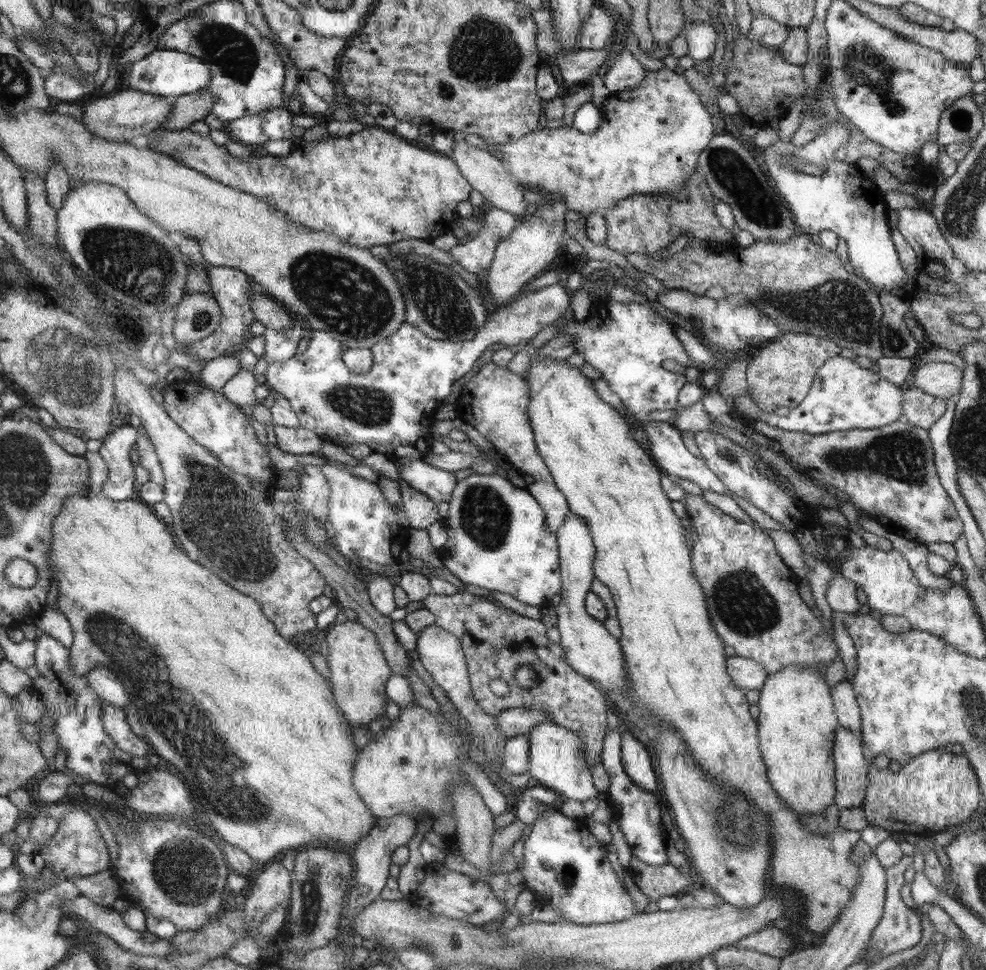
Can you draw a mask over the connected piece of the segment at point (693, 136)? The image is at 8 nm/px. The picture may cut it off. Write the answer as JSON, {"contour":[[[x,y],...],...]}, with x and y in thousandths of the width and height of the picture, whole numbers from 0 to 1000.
{"contour":[[[672,69],[668,73],[657,73],[645,93],[620,95],[618,104],[610,115],[609,131],[602,138],[590,138],[582,130],[570,130],[562,134],[548,132],[531,142],[513,148],[494,147],[499,159],[503,159],[516,178],[519,178],[534,195],[551,194],[564,199],[584,219],[595,221],[620,215],[632,204],[641,200],[673,199],[678,203],[689,199],[702,178],[708,175],[710,158],[721,147],[724,140],[722,120],[715,107],[710,105],[704,90],[688,72]]]}

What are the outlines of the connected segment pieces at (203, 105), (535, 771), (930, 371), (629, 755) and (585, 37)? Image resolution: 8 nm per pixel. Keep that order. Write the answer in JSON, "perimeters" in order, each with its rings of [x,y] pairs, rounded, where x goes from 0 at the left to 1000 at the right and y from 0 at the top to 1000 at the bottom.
{"perimeters":[[[[205,93],[178,101],[174,118],[160,135],[193,133],[197,126],[207,125],[214,118],[219,104],[218,97]]],[[[554,742],[535,755],[535,765],[539,767],[537,795],[540,807],[554,810],[572,819],[578,825],[585,825],[591,829],[605,823],[608,816],[600,808],[595,770],[582,754]]],[[[929,373],[930,381],[926,398],[935,401],[949,410],[963,410],[975,403],[977,384],[970,376],[961,373]]],[[[631,754],[630,785],[645,810],[661,818],[667,812],[667,802],[661,792],[659,775],[645,761],[641,761],[637,754]]],[[[611,6],[598,11],[596,20],[590,26],[588,49],[591,52],[613,52],[623,41],[628,33],[628,25],[621,13],[616,12]]]]}

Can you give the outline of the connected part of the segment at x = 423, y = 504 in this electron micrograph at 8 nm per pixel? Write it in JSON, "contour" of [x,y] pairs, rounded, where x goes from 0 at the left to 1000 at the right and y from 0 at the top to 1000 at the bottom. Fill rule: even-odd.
{"contour":[[[405,497],[405,499],[409,525],[416,545],[434,546],[440,538],[447,536],[442,518],[433,510],[418,504],[412,497]]]}

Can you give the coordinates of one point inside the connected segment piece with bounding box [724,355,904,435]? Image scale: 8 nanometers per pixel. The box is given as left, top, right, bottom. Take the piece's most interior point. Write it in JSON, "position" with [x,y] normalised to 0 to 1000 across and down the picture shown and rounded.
{"position":[856,408]}

